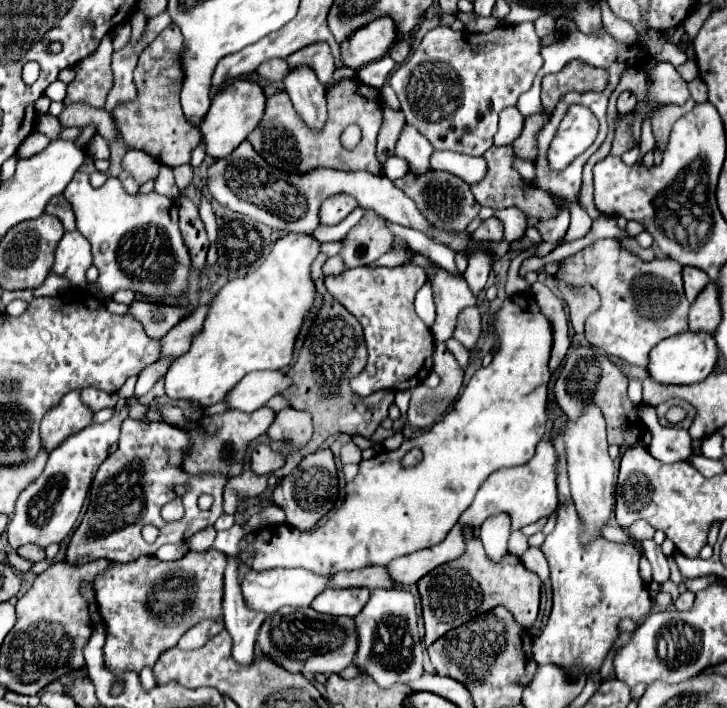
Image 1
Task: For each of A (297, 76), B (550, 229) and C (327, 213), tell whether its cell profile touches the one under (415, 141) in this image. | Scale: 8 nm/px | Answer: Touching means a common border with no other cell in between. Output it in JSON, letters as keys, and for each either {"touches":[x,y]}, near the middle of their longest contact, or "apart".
{"A":"apart","B":"apart","C":"apart"}

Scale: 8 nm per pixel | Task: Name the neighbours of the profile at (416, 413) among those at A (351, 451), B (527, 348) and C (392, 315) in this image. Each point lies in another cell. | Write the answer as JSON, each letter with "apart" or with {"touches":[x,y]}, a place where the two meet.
{"A":"apart","B":{"touches":[452,405]},"C":{"touches":[432,355]}}

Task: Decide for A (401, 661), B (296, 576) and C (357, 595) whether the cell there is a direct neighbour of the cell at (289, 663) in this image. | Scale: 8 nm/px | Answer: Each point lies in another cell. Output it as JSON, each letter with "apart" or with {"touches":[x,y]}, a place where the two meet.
{"A":{"touches":[357,637]},"B":{"touches":[288,606]},"C":{"touches":[330,614]}}

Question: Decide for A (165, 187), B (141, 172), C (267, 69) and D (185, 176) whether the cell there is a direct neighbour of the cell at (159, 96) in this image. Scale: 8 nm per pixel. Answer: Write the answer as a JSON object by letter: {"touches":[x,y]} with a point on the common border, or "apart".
{"A":{"touches":[167,165]},"B":{"touches":[147,153]},"C":"apart","D":{"touches":[181,164]}}

